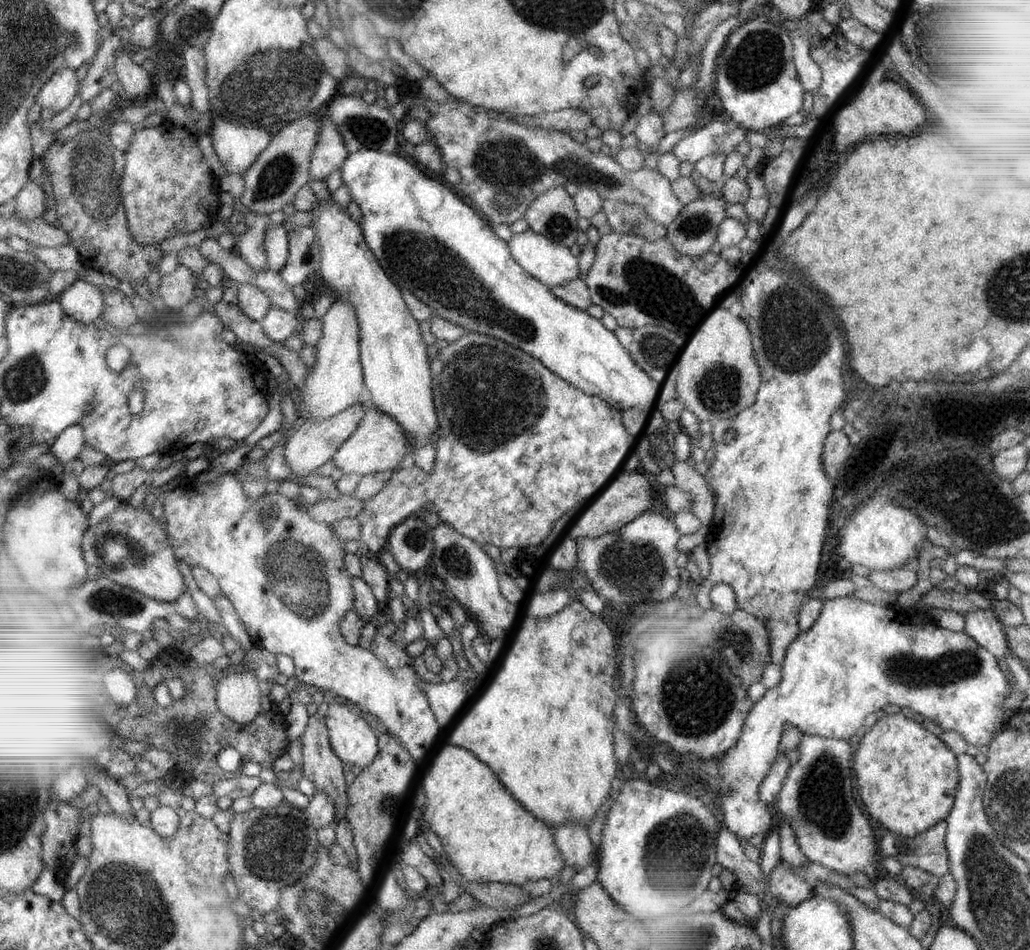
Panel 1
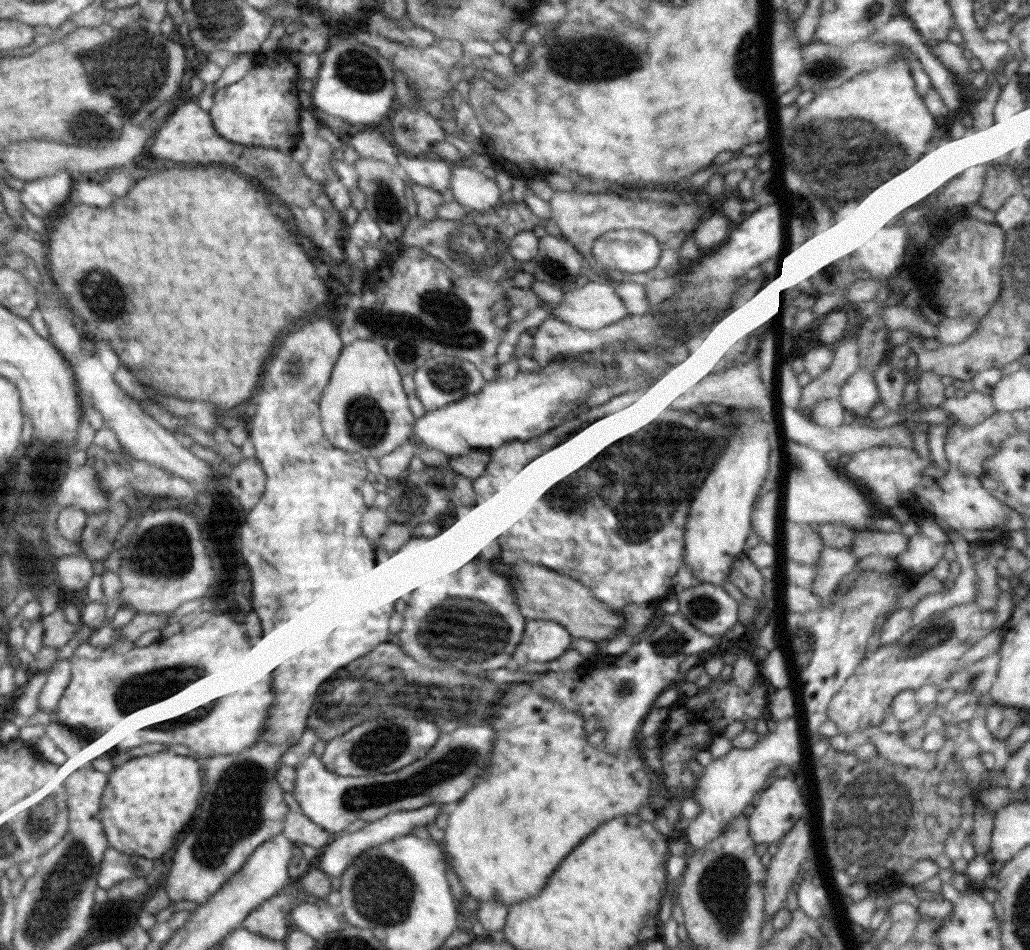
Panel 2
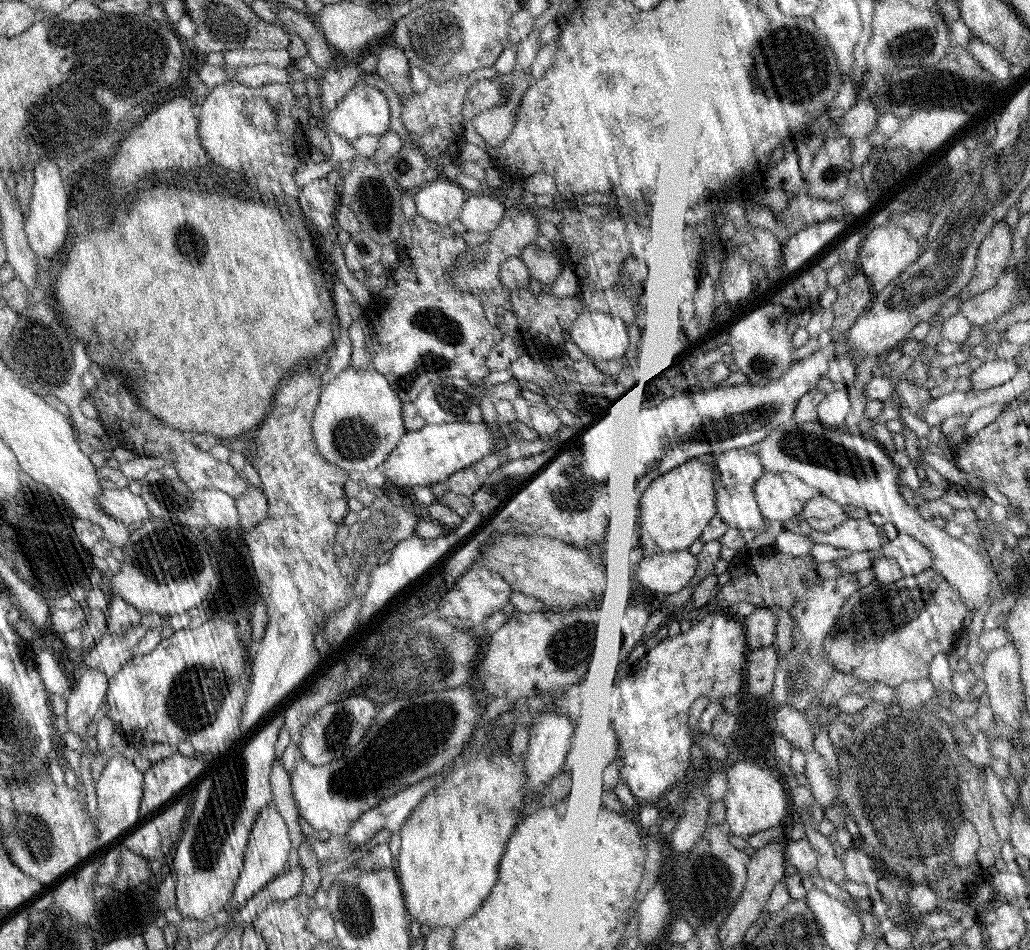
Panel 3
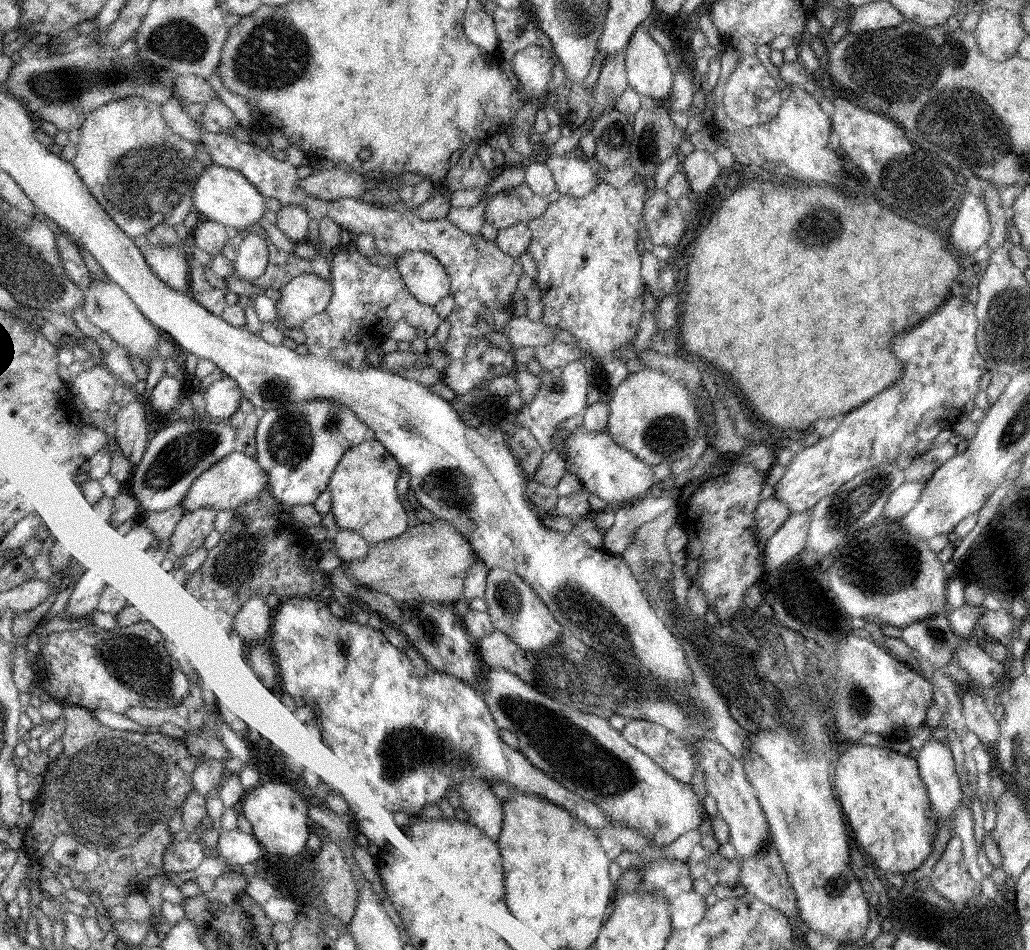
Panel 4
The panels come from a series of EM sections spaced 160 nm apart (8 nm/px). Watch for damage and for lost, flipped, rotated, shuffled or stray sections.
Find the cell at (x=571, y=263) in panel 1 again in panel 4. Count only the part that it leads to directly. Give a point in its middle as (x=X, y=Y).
(x=425, y=276)

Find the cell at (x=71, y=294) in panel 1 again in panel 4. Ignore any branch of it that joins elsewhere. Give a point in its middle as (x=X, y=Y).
(x=96, y=388)

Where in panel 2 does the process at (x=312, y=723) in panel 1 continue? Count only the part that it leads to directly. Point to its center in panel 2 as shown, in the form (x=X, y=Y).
(x=785, y=869)

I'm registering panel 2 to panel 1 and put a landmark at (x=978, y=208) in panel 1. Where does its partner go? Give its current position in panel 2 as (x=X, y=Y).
(x=123, y=220)

